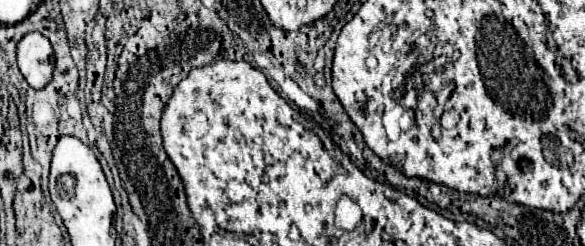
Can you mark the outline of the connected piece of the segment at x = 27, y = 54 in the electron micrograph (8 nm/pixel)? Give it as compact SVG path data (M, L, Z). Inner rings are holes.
M29 32L17 44L17 64L31 88L45 88L53 78L53 46L49 38Z

